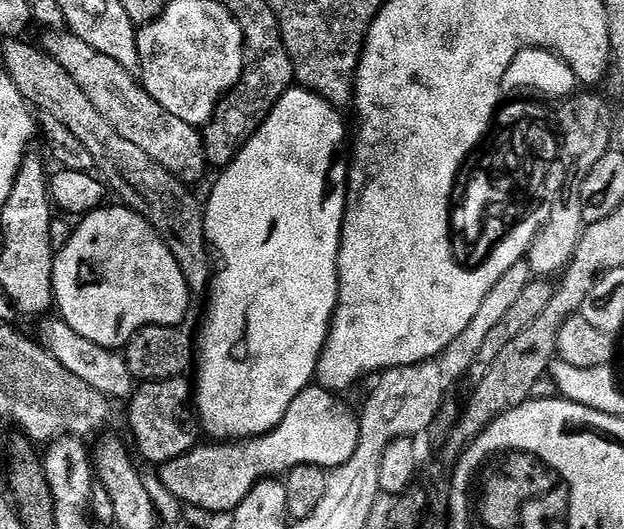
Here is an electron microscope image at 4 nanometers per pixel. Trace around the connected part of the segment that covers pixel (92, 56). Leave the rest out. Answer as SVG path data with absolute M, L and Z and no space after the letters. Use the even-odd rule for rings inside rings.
M69 30L44 31L42 35L43 51L61 62L65 74L69 74L69 78L73 78L73 82L77 82L77 86L85 90L85 98L89 98L89 102L97 106L101 118L105 118L105 122L109 122L109 126L113 126L113 130L117 130L121 138L133 142L133 146L140 148L144 154L149 154L149 158L153 158L157 166L169 170L169 174L188 186L194 185L194 180L201 179L203 171L208 171L204 137L200 129L189 122L181 122L181 118L173 118L173 114L169 114L165 106L158 104L128 69L113 62L113 58L93 50L89 42L81 42L81 38L77 38Z

